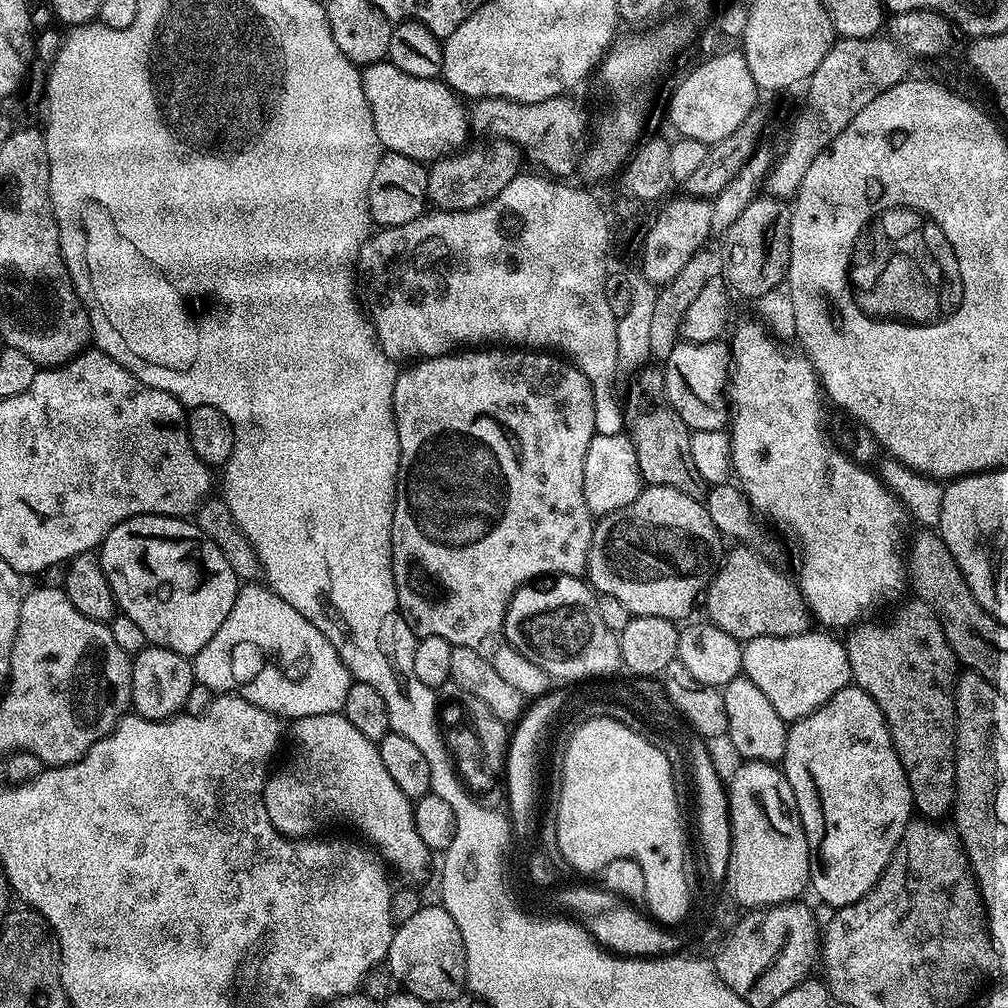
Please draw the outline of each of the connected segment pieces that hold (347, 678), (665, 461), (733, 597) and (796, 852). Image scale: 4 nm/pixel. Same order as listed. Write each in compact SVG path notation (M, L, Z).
M248 582L237 591L234 606L226 614L226 622L218 626L218 634L202 646L202 650L192 660L192 674L197 685L209 688L212 694L235 694L262 706L267 712L274 712L282 718L289 716L292 722L314 714L343 713L346 694L354 683L347 666L342 662L338 650L330 646L326 634L306 622L290 602L278 598L268 586L258 582Z
M659 367L644 368L633 378L628 393L622 396L622 411L624 432L634 446L634 454L638 456L638 470L645 485L670 486L691 496L703 497L706 485L694 467L694 457L690 455L692 432L670 406L664 373Z
M732 548L729 552L727 549L722 563L717 567L715 576L703 593L702 608L703 604L705 610L708 611L708 620L741 642L747 642L754 638L766 638L767 636L774 638L797 636L809 631L810 628L808 603L800 592L799 583L793 577L791 580L790 577L783 576L766 557L759 556L752 548Z
M750 760L741 765L726 784L732 831L727 894L744 910L799 901L810 884L810 858L794 790L790 790L790 782L775 763Z

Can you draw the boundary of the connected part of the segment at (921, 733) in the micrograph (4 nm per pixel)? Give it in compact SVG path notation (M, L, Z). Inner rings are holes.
M916 602L916 605L897 622L893 628L864 628L855 627L846 639L848 657L850 658L850 670L855 687L861 688L874 702L878 702L878 710L884 715L884 725L888 728L890 738L894 742L894 750L898 754L898 762L906 770L906 778L910 782L910 794L912 795L912 807L923 819L929 822L940 822L944 815L953 811L956 803L956 682L958 679L958 661L950 642L944 633L944 626L936 613L923 602Z

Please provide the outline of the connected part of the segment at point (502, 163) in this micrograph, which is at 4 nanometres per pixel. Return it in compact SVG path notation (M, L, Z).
M492 142L489 148L476 148L469 156L464 155L435 161L428 168L428 200L433 209L468 212L502 194L502 190L506 190L513 178L522 172L522 153L513 144Z

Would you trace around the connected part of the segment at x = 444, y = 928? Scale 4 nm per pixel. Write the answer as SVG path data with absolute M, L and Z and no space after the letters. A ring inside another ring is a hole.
M425 903L416 914L395 925L386 967L403 991L417 996L425 1005L444 1004L465 995L468 967L462 934L454 918L439 903Z

